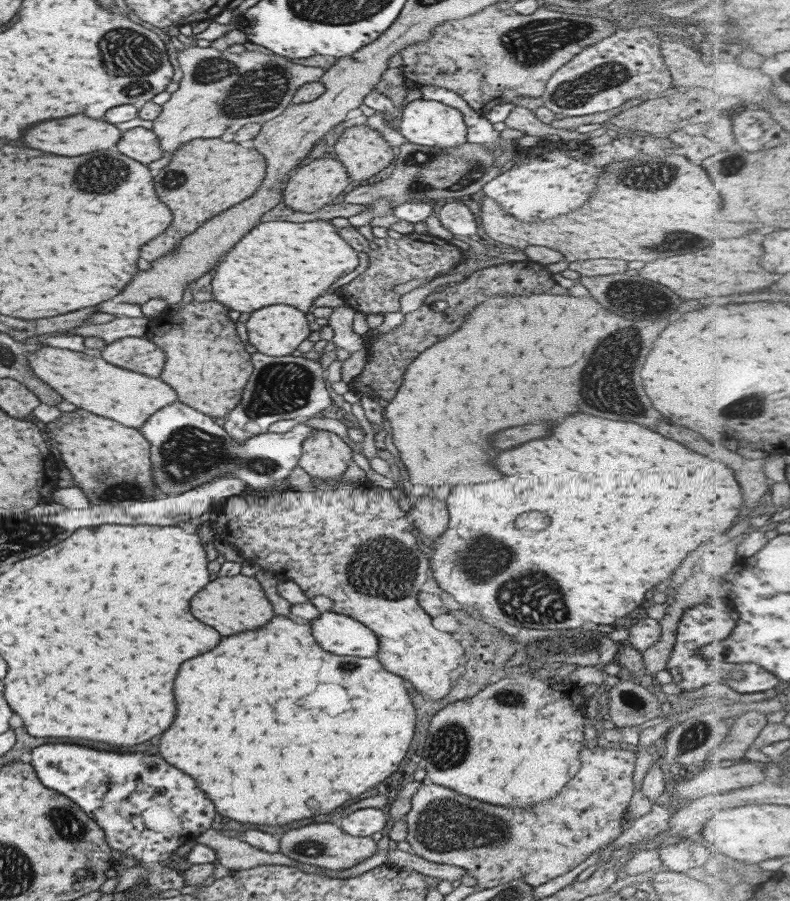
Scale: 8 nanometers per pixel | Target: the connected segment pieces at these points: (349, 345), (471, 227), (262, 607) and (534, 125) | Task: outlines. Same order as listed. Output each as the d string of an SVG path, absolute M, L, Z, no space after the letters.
M346 305L332 308L327 325L333 329L333 345L348 354L365 348L363 339L352 331L354 310Z
M448 200L438 204L435 211L441 226L457 238L467 239L477 234L477 222L471 210L458 200Z
M240 573L217 578L207 586L203 586L203 590L199 590L199 594L191 598L191 614L203 624L215 628L221 636L231 636L231 634L261 628L274 616L273 608L265 598L264 591L257 580Z
M514 106L504 120L504 126L512 130L519 130L529 136L540 137L542 140L549 138L559 138L562 140L578 140L580 143L586 142L589 138L586 134L575 131L554 129L547 123L541 123L535 116L533 110Z

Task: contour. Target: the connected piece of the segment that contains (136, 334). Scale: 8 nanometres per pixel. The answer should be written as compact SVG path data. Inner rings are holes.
M116 316L111 322L97 325L89 324L62 333L74 336L77 335L83 338L98 337L103 340L105 345L109 345L121 338L142 338L148 332L149 326L150 321L146 318Z

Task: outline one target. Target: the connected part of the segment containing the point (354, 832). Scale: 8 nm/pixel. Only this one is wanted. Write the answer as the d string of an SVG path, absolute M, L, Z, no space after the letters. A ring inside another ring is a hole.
M361 808L336 820L336 824L344 834L350 837L370 837L376 832L382 833L388 824L387 815L377 808Z

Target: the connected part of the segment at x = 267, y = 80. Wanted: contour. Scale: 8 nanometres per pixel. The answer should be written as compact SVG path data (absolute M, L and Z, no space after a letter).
M190 46L176 51L177 64L181 69L181 79L177 90L170 94L170 98L160 107L160 114L152 120L151 130L157 135L159 147L163 151L163 158L149 162L149 170L161 170L173 156L175 148L183 143L197 138L219 138L224 132L234 133L248 123L263 125L271 118L275 118L290 104L295 90L308 82L317 82L325 69L315 66L303 66L293 63L286 56L275 53L263 54L257 50L244 50L239 54L231 54L225 49L217 50L213 47Z

